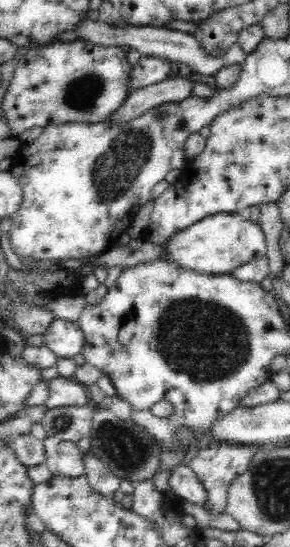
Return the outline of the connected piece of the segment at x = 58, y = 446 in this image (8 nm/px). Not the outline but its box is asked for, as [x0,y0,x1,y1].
[43,437,84,478]

